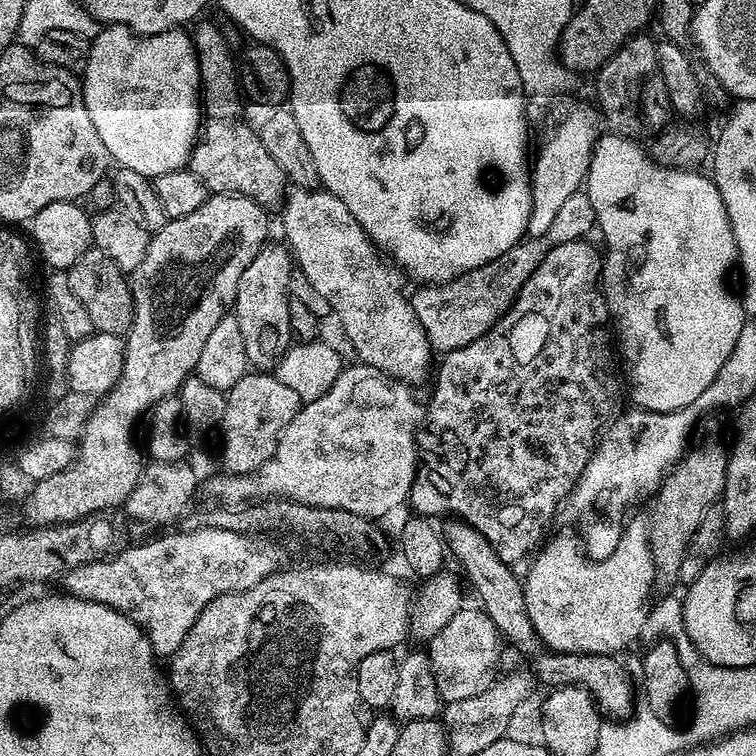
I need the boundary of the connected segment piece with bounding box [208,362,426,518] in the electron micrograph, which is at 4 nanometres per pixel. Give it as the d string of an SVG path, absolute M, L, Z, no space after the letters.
M352 362L332 386L318 398L307 401L290 422L281 428L274 454L261 468L246 474L219 474L208 484L213 501L245 504L248 500L293 500L319 508L350 510L350 514L377 518L392 512L407 501L416 481L416 433L426 411L422 400L402 380L387 376L368 364Z

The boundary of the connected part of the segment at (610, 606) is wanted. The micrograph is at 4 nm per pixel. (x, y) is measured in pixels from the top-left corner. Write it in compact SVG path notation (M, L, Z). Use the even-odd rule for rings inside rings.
M636 516L629 524L625 523L618 546L608 558L601 560L591 559L577 537L575 540L572 536L556 536L550 540L531 557L532 565L522 576L526 611L544 646L553 652L616 656L635 640L639 641L650 609L648 595L652 592L652 583L658 580L648 541L647 519Z

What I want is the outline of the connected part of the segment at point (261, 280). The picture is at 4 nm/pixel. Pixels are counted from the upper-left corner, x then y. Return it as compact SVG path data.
M265 243L264 248L254 254L254 262L246 266L238 282L234 305L234 315L238 318L238 326L242 326L242 339L246 341L246 358L256 370L275 369L284 351L293 343L288 302L294 279L294 261L291 251L283 243L272 243Z

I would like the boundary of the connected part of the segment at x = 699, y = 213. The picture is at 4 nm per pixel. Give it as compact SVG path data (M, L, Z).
M615 134L601 135L594 146L594 154L590 158L586 191L596 215L595 227L604 235L605 248L602 248L602 267L600 283L604 289L604 301L608 304L608 314L615 331L618 333L618 348L622 360L628 363L628 376L632 379L632 401L637 408L645 408L651 412L673 412L679 408L690 406L714 378L718 378L718 370L730 358L730 350L734 350L734 342L738 342L738 334L742 334L742 326L746 323L744 307L740 305L740 296L728 289L728 271L733 271L737 263L734 230L730 226L730 218L726 214L726 206L722 202L722 194L718 194L718 186L711 175L700 173L700 170L685 170L671 166L648 168L650 152L640 145L641 141L627 136Z

